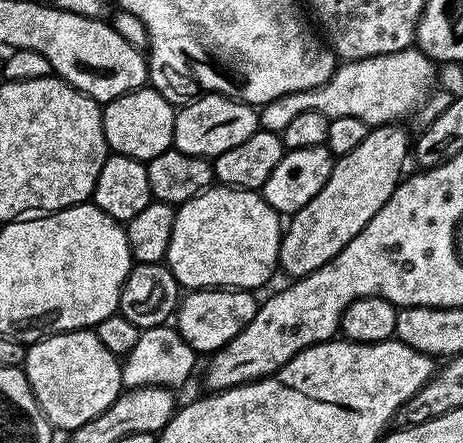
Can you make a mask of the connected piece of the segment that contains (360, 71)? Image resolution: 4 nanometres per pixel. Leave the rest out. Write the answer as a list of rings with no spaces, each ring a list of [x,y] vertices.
[[[415,46],[403,48],[394,54],[378,54],[374,58],[341,63],[322,86],[286,94],[263,105],[258,112],[260,128],[265,132],[283,133],[285,126],[297,114],[302,114],[302,110],[318,110],[318,114],[326,114],[329,120],[362,118],[362,122],[369,126],[395,124],[427,102],[432,83],[436,80],[436,68],[433,60]]]

